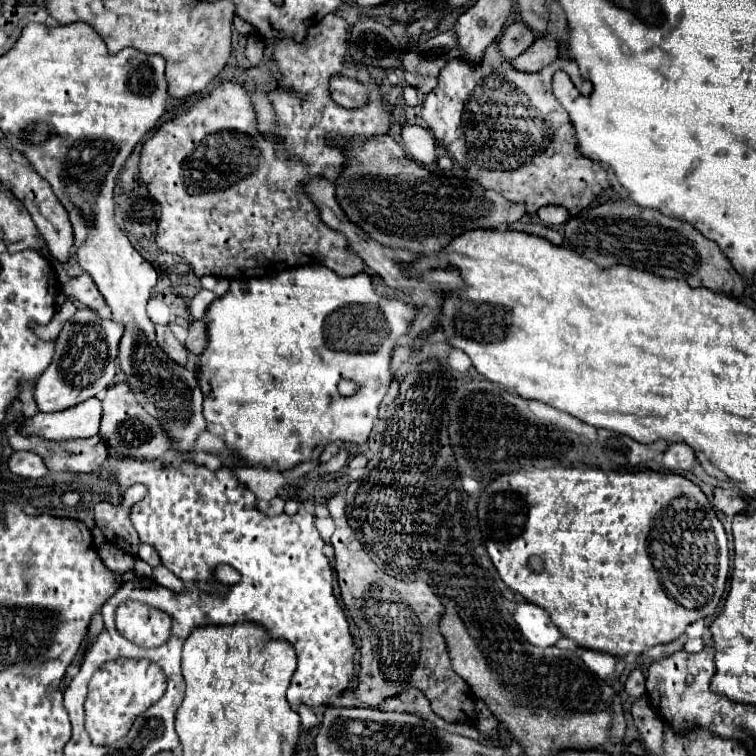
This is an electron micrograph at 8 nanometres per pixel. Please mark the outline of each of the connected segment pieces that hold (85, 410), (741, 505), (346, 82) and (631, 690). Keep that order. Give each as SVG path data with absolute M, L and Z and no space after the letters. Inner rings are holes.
M89 398L75 408L43 414L27 418L23 424L23 434L35 434L47 440L71 440L71 438L91 438L99 434L101 424L101 402L97 398Z
M715 488L715 496L713 496L713 504L719 512L723 512L725 516L733 516L739 514L747 508L745 500L735 492L735 490L725 490L725 488Z
M333 74L329 90L331 90L331 98L343 108L361 108L365 106L365 102L369 102L367 88L361 86L361 82L355 78L343 74Z
M631 670L627 682L625 682L625 690L631 698L641 698L645 694L645 676L641 670Z

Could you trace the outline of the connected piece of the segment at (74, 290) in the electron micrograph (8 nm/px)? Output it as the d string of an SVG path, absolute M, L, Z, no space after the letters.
M59 270L59 282L61 282L61 290L65 292L65 296L77 298L81 304L85 304L91 310L99 310L105 304L93 278L89 278L89 274L85 272L79 278L69 278L65 270Z

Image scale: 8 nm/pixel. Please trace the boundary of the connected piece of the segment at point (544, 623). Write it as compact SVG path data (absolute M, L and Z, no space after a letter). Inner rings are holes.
M525 600L515 602L515 608L517 608L515 622L529 644L539 648L549 648L561 640L561 632L549 620L549 614L543 608Z

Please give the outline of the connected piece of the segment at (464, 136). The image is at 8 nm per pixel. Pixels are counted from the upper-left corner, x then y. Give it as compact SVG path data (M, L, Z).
M491 44L477 64L469 64L467 60L449 62L439 74L437 88L427 94L425 102L421 104L423 120L429 124L429 130L443 144L443 148L471 174L471 178L477 180L483 188L503 194L511 202L523 202L529 216L537 214L537 210L547 204L565 206L571 216L575 216L611 186L607 172L597 162L585 158L579 152L569 114L551 92L551 78L557 70L569 72L573 84L587 92L587 80L579 76L579 68L573 60L559 58L539 72L529 74L517 70L511 60L501 58L497 44Z

